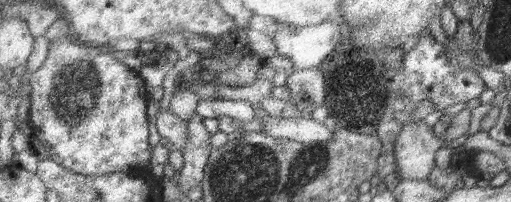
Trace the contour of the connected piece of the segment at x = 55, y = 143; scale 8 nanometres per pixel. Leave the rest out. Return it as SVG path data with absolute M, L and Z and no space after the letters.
M70 33L52 39L48 58L28 83L32 87L28 124L32 135L44 146L50 146L50 160L84 175L150 169L153 148L150 146L148 86L144 77L113 56L110 48L88 46Z

